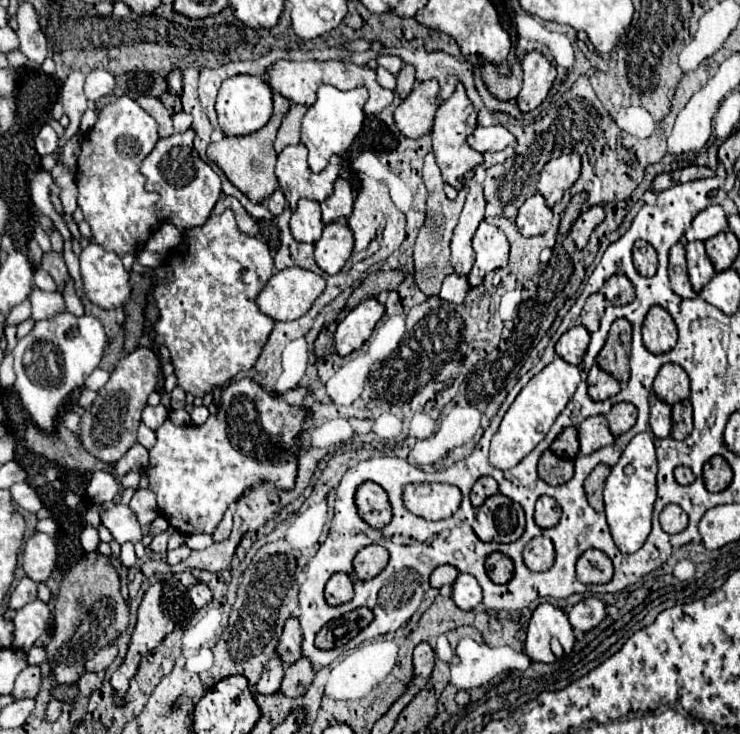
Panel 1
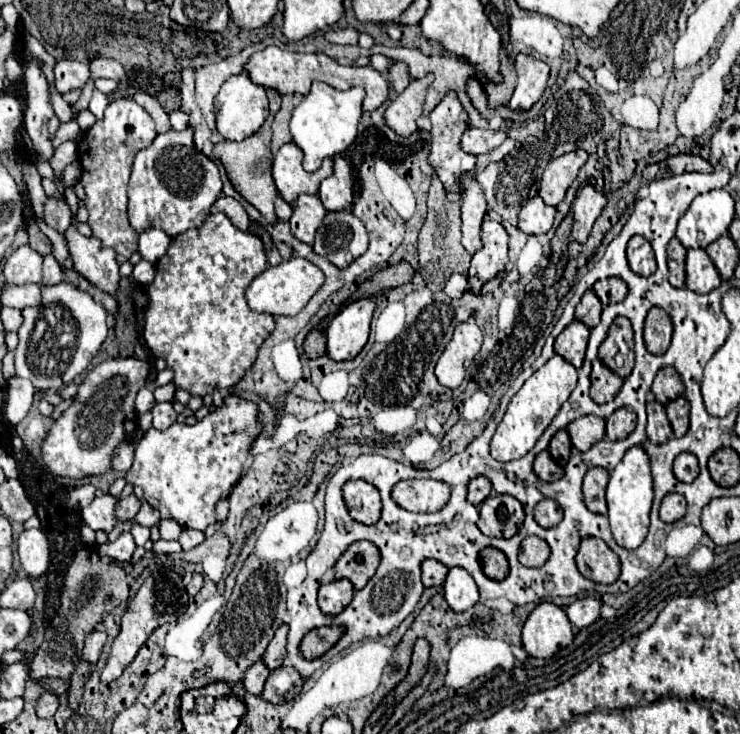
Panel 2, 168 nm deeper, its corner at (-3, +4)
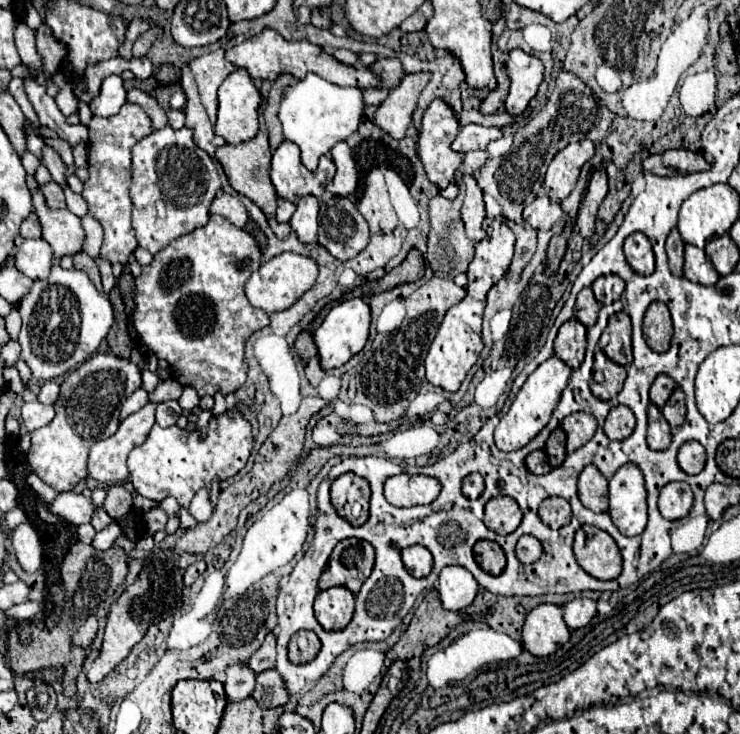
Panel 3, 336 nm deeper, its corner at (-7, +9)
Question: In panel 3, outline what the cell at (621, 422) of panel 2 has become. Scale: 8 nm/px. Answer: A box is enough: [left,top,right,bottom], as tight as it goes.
[604,405,636,441]

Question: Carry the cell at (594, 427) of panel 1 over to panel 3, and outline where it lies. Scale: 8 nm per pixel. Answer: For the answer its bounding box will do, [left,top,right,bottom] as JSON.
[562,413,596,453]

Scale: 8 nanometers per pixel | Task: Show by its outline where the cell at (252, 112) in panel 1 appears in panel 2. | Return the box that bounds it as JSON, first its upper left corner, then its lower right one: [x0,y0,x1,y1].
[216,74,268,140]

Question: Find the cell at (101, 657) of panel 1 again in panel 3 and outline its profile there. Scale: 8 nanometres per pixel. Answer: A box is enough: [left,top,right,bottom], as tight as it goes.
[72,615,98,647]

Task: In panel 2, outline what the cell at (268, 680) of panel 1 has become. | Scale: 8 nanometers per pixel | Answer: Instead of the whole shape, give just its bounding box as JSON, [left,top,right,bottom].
[244,662,270,694]

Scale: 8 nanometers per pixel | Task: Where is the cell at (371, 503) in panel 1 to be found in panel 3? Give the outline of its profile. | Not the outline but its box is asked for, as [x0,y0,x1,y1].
[330,473,370,525]

